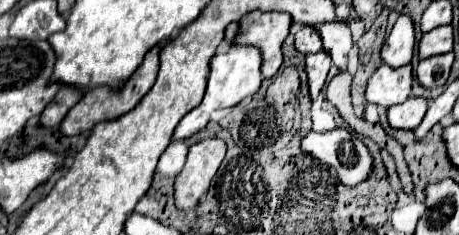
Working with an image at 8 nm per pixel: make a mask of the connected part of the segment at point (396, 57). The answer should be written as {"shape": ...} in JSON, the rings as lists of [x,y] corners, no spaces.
{"shape":[[[399,16],[389,38],[381,48],[381,58],[391,68],[401,68],[411,62],[415,50],[415,28],[409,16]]]}

